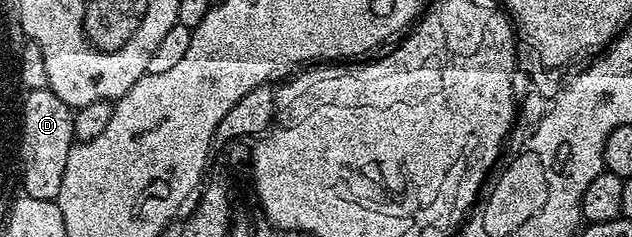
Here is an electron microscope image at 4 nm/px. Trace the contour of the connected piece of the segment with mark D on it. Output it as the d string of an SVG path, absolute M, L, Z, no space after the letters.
M47 90L44 94L31 95L26 108L26 134L24 136L23 159L27 160L26 180L27 191L31 191L32 197L42 196L44 199L58 200L61 193L61 180L65 178L65 161L69 161L69 153L76 142L73 121L75 112L57 93Z

